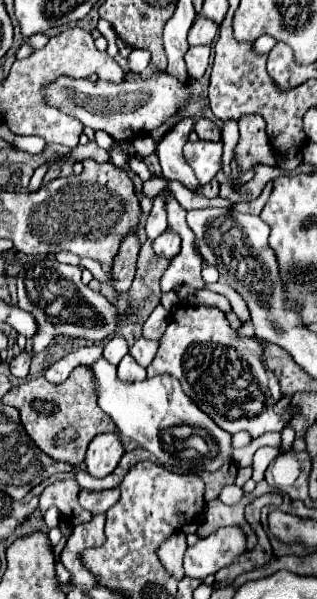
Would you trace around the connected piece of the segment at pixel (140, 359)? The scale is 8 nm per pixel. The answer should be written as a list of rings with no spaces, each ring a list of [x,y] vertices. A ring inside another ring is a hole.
[[[141,337],[141,339],[139,339],[139,341],[129,349],[129,355],[131,355],[139,365],[147,367],[147,365],[153,361],[153,357],[155,357],[157,347],[159,347],[159,343]]]

